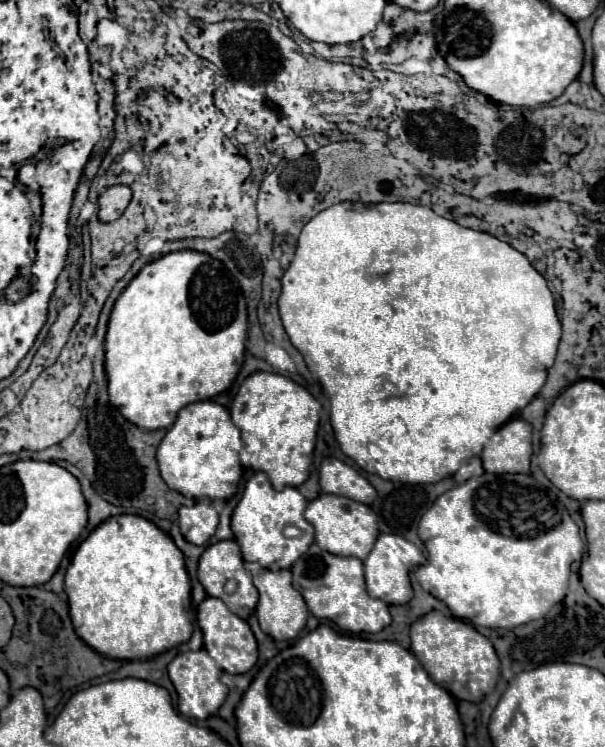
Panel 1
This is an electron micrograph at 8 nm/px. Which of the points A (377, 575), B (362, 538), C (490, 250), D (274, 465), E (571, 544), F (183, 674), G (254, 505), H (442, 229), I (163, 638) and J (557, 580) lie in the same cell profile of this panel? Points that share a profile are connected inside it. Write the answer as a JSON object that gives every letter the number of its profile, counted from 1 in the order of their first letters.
{"A":1,"B":2,"C":3,"D":4,"E":5,"F":6,"G":7,"H":3,"I":8,"J":5}

